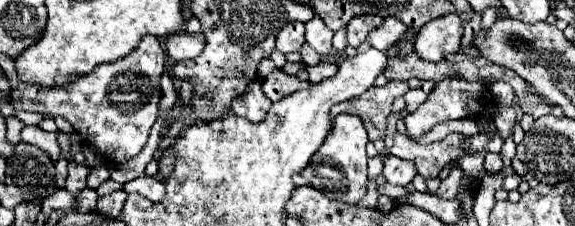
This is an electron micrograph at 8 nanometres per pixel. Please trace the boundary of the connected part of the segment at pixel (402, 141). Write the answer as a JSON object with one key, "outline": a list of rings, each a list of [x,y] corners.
{"outline":[[[451,133],[443,141],[421,145],[421,143],[411,141],[405,135],[397,135],[393,139],[393,145],[389,151],[391,151],[391,155],[395,155],[399,159],[413,161],[417,165],[419,175],[423,175],[427,179],[427,177],[437,177],[439,171],[447,163],[451,163],[463,155],[461,139],[463,139],[463,135]]]}

